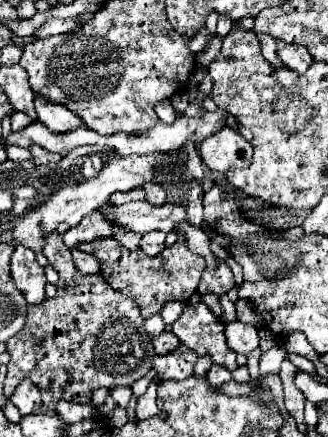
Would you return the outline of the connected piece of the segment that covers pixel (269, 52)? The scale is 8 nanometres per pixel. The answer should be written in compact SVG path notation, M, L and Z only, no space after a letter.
M258 33L258 40L260 40L260 46L262 46L262 56L272 64L272 68L284 68L284 62L278 58L276 54L276 42L274 38L267 34Z

